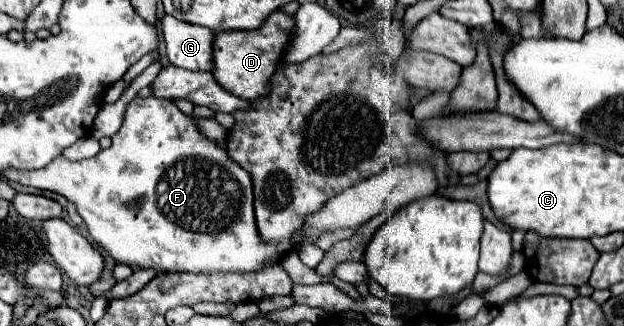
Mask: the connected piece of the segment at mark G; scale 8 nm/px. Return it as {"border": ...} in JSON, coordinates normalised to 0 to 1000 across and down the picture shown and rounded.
{"border":[[[277,49],[258,55],[258,92],[264,117],[264,160],[277,202],[306,221],[341,221],[345,98],[335,98],[335,86],[277,61]]]}

